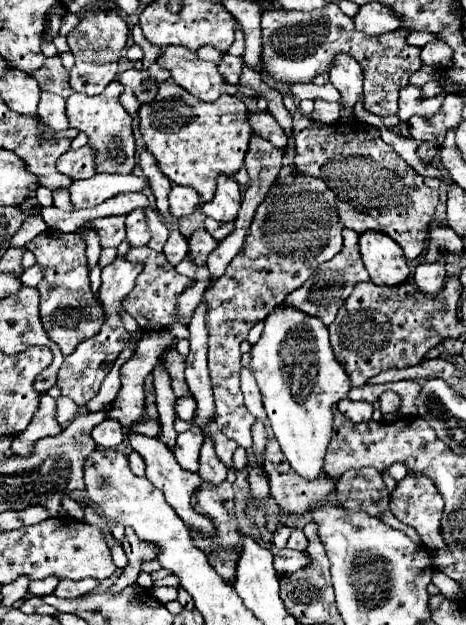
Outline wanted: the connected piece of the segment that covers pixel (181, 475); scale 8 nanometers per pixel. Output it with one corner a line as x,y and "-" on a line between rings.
130,434
130,446
144,458
144,462
146,462
146,478
156,486
156,488
160,488
162,492
164,492
164,496
166,496
166,502
178,512
178,516
184,520
184,524
190,528
190,530
194,530
194,532
198,532
200,536
216,536
216,528
214,528
214,524
210,522
210,518
206,518
204,514
198,514
196,510
194,510
194,506
192,506
192,496
194,496
194,492
200,488
200,484
202,484
202,478
196,474
196,472
188,472
188,470
184,470
184,468
180,468
180,464
176,462
176,458
174,458
174,454
172,454
172,450
168,450
162,442
158,442
156,438
148,438
148,436
142,436
142,434

